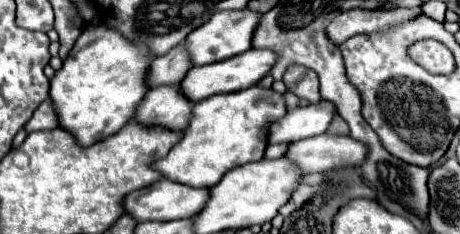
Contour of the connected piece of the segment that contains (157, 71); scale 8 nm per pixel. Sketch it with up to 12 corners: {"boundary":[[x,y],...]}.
{"boundary":[[182,44],[152,60],[150,88],[178,84],[192,68]]}

